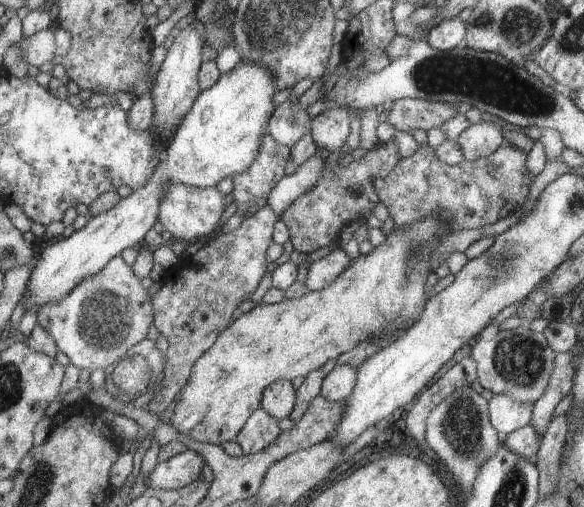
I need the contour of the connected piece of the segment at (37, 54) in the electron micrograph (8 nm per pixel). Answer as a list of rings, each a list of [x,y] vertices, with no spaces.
[[[43,29],[33,36],[23,37],[16,46],[25,54],[23,60],[27,60],[28,66],[41,66],[52,62],[55,57],[55,37],[51,30]]]

